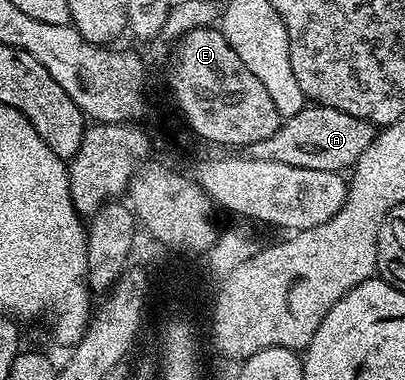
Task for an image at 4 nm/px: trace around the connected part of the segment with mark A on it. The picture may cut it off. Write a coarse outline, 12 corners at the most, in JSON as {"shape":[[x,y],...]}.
{"shape":[[307,104],[243,158],[342,173],[376,125]]}

